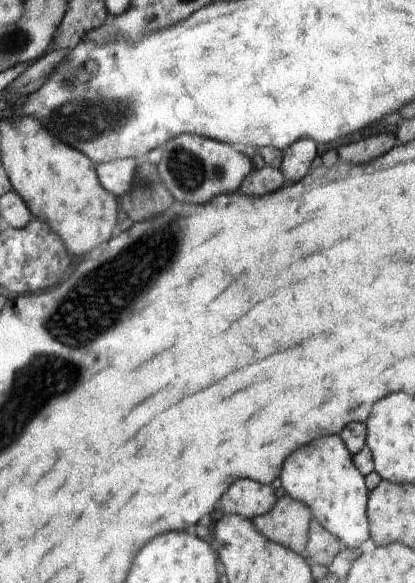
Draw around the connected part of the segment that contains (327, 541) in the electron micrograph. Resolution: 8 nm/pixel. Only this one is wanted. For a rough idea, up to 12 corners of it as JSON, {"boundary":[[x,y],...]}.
{"boundary":[[312,519],[307,553],[329,567],[343,548],[335,534]]}

